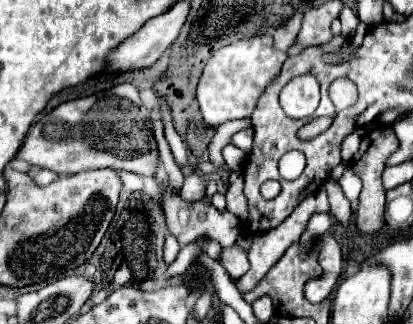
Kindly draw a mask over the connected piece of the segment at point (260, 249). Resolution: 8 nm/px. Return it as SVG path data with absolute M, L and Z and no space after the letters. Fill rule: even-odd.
M322 184L320 188L318 188L318 192L314 192L314 194L310 194L308 198L304 198L302 200L302 204L300 206L296 206L294 208L294 212L278 226L278 228L274 228L274 230L268 230L268 232L262 232L262 234L256 234L254 236L254 240L252 240L252 248L248 250L248 260L250 260L250 270L236 282L236 286L238 286L238 290L244 294L244 292L248 292L256 282L260 282L260 278L266 274L266 270L286 252L286 248L290 246L290 244L294 244L294 242L298 242L300 240L300 236L302 236L302 232L306 230L306 224L308 224L308 220L312 218L312 214L316 214L316 212L328 212L328 198L326 198L326 184Z

